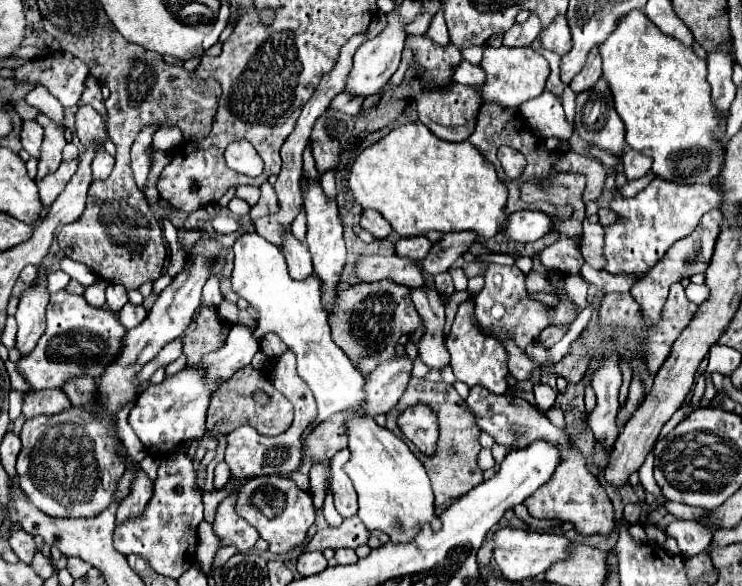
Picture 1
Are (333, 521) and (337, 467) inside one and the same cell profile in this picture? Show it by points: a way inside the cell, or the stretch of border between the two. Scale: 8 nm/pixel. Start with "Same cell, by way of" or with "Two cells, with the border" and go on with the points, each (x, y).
Two cells, with the border (330, 474), (331, 490), (333, 491), (334, 503), (336, 509), (338, 510), (338, 513), (343, 518)

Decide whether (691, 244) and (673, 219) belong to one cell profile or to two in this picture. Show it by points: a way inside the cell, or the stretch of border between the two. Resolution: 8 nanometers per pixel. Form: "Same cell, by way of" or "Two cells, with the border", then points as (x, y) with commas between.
Two cells, with the border (638, 278), (642, 278), (654, 267), (676, 241), (683, 239), (686, 235), (690, 235), (698, 226), (700, 219), (708, 211), (720, 208)

